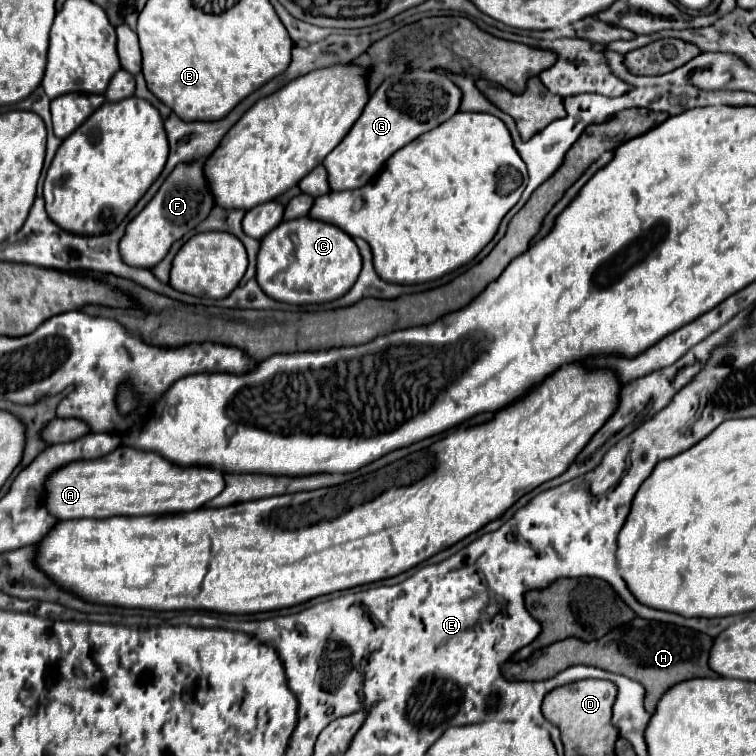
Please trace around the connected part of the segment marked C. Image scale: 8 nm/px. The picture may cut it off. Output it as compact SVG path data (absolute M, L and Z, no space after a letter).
M309 216L281 222L261 240L257 254L257 282L261 290L289 304L331 302L349 292L359 272L361 254L355 240L341 228Z

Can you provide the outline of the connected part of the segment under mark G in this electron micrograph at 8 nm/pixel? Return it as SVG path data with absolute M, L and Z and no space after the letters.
M409 70L383 80L349 134L323 162L329 172L331 190L353 190L371 182L391 154L449 120L459 110L459 104L461 90L445 74L435 70Z

